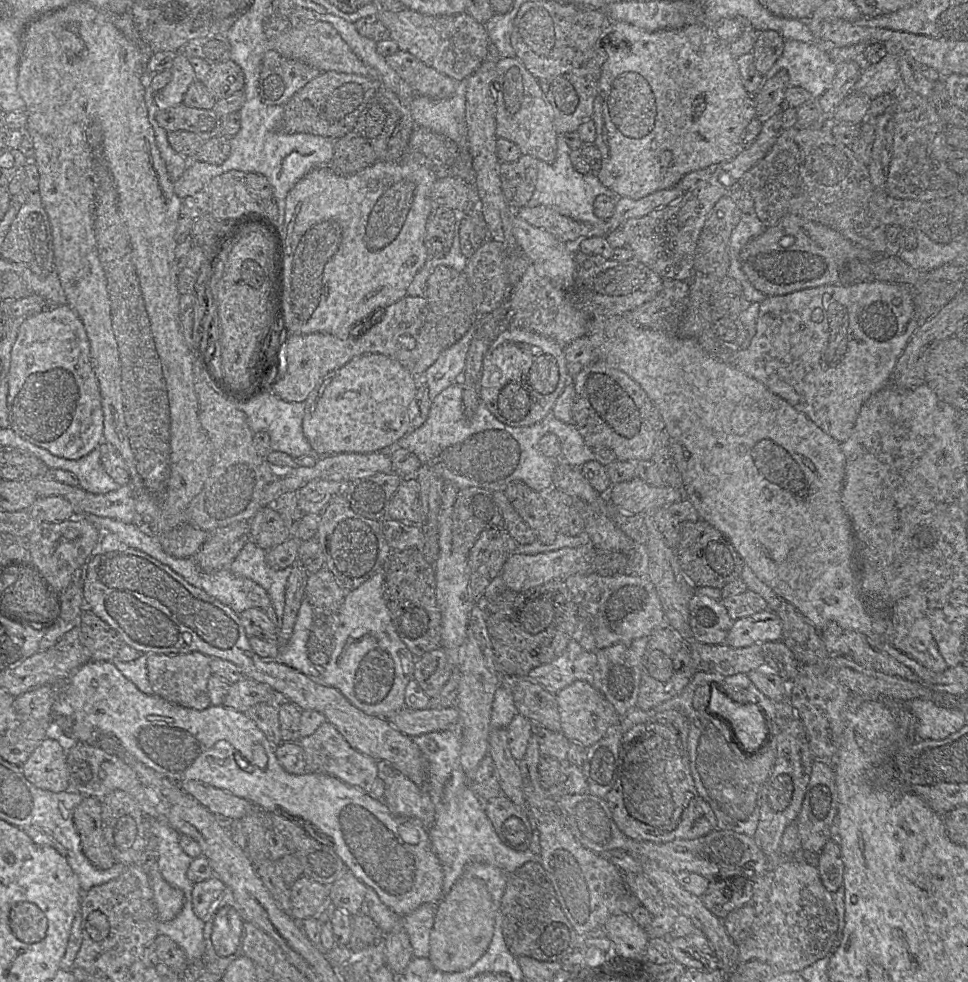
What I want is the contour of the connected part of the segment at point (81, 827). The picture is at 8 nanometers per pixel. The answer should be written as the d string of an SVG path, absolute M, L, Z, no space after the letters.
M85 797L75 809L73 821L85 856L96 868L107 870L116 861L104 837L101 810L100 799Z

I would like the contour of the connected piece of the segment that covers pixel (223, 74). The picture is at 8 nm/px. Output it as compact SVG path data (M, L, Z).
M234 61L211 65L211 70L203 82L207 91L216 99L228 98L244 90L244 73Z

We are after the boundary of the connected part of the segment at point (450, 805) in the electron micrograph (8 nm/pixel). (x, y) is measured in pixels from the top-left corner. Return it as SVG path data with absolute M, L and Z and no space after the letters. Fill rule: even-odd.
M460 764L452 770L441 801L434 807L435 820L427 831L443 870L443 896L449 893L463 875L465 866L471 862L496 866L506 874L513 874L527 862L540 863L540 855L533 854L529 849L523 852L515 851L501 841L485 813L484 802L471 788Z

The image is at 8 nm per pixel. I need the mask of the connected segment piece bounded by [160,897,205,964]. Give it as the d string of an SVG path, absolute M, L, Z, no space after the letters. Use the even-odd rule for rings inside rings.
M186 899L185 910L176 920L162 922L162 935L174 940L185 952L189 963L198 962L205 952L203 930L205 921L196 916L193 911L192 899Z

